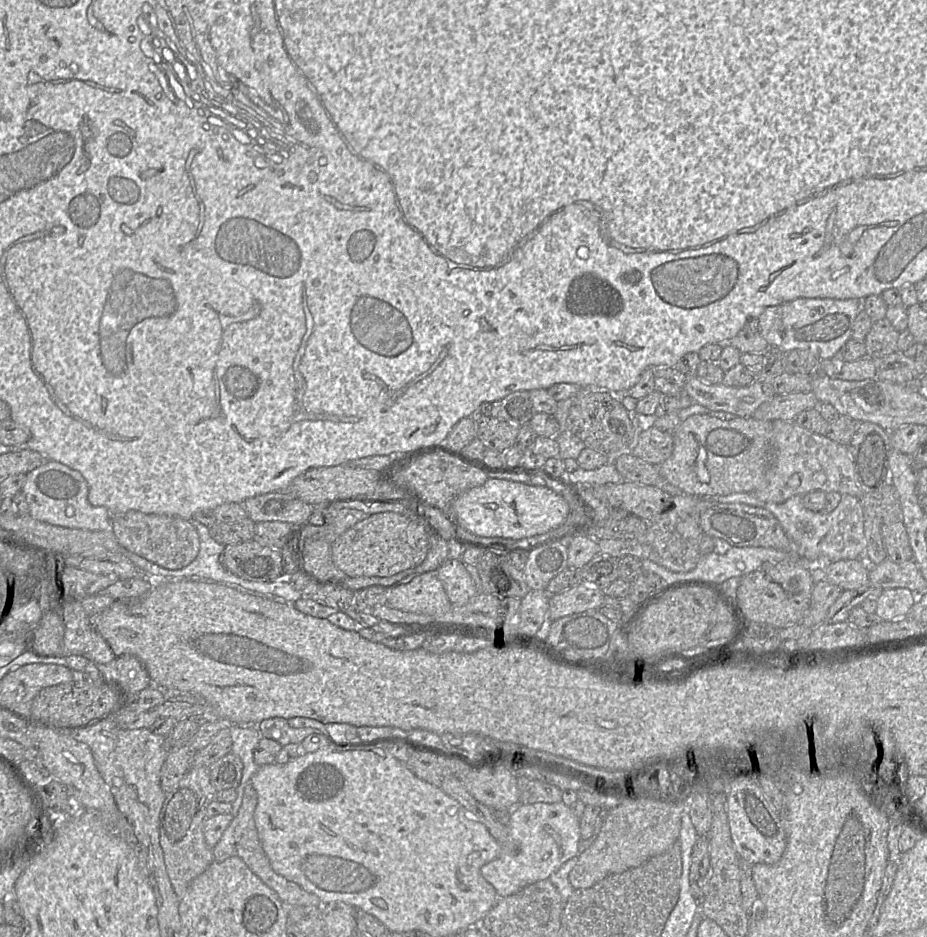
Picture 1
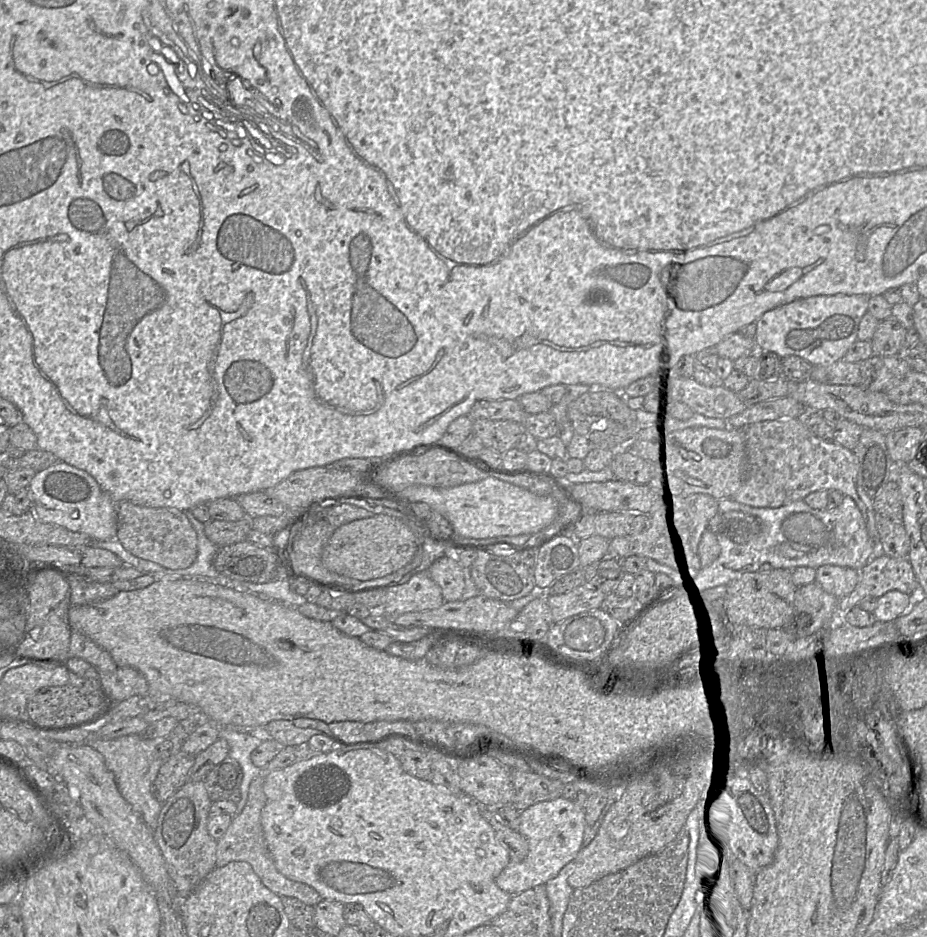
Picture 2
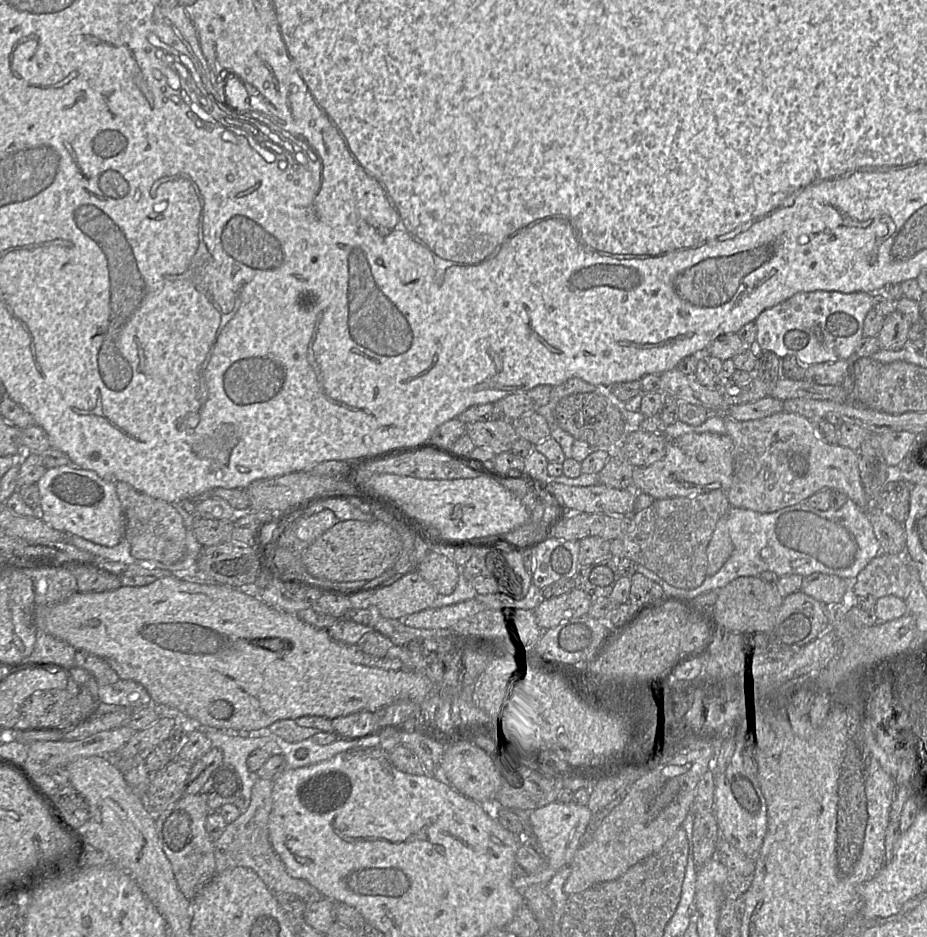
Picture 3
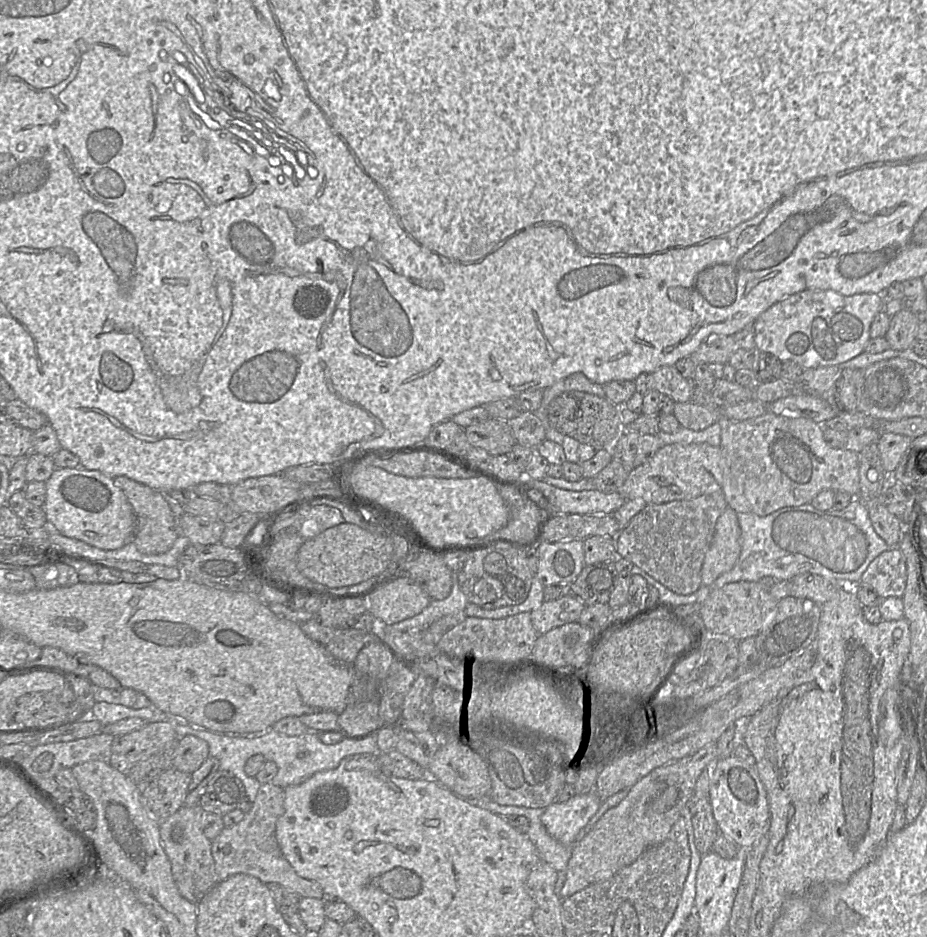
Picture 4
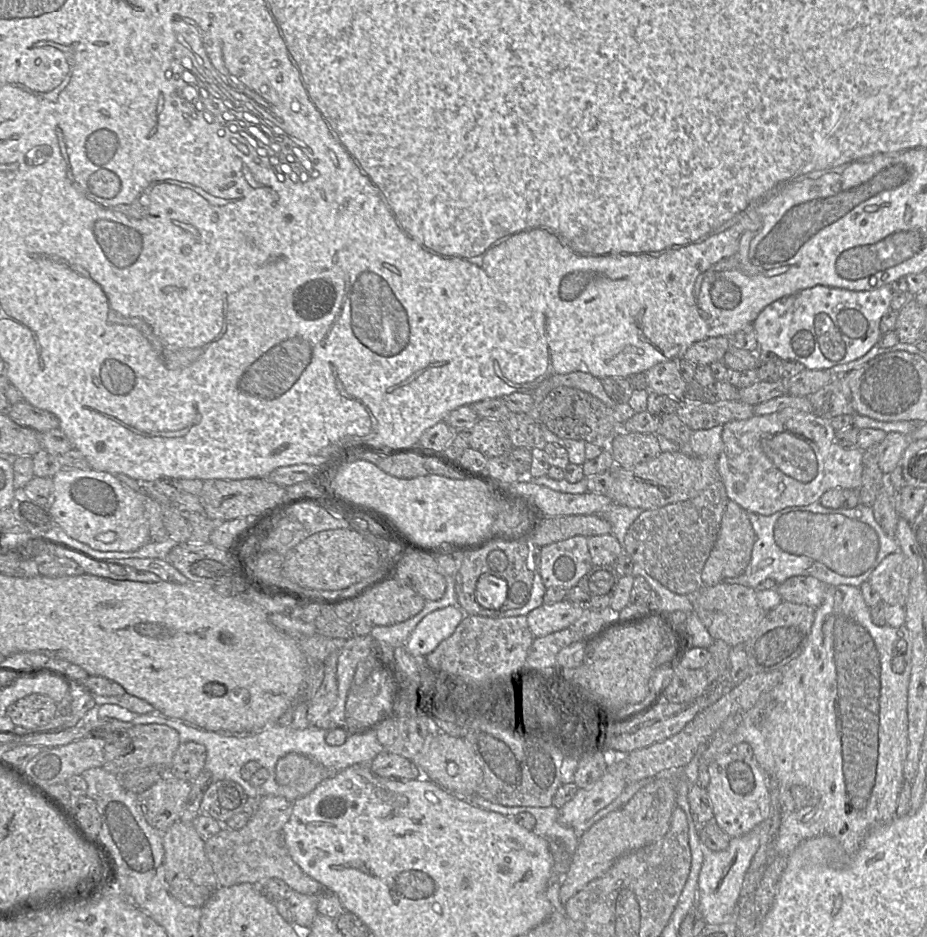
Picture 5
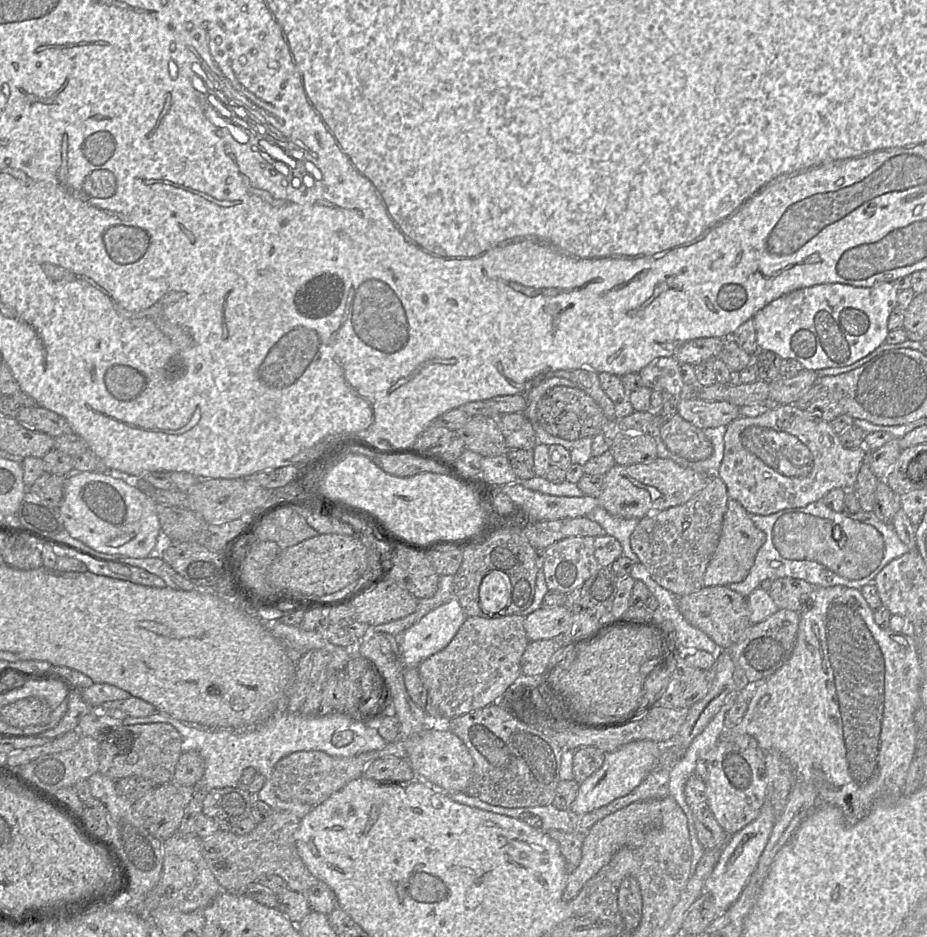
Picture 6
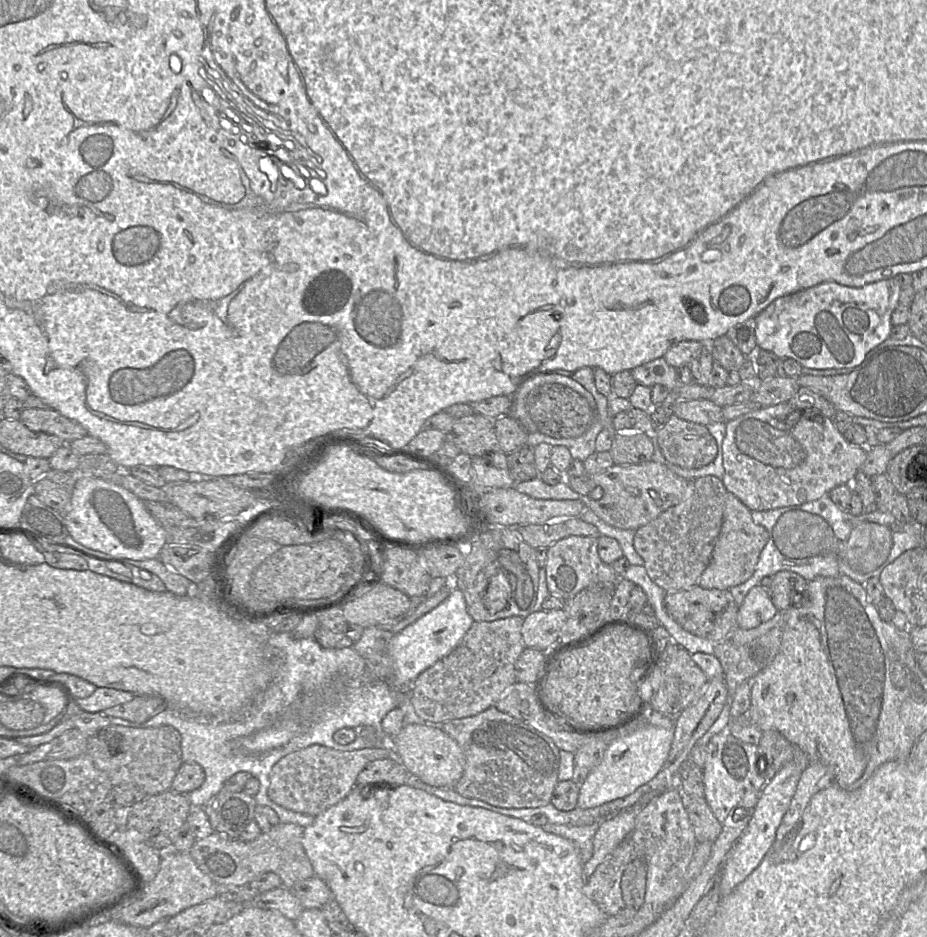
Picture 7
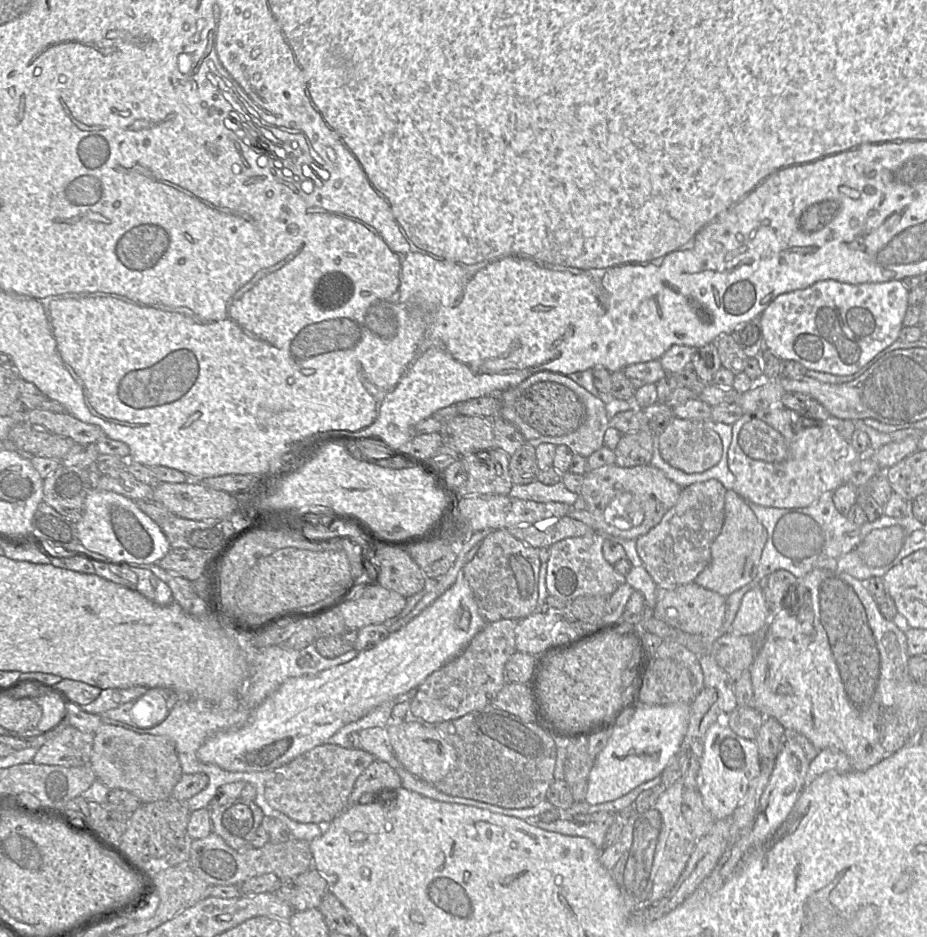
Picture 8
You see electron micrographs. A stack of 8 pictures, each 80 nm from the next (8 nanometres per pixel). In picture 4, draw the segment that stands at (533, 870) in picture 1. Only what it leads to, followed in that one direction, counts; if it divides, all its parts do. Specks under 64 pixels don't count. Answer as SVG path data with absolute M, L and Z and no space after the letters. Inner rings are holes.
M595 790L577 794L567 802L553 802L545 808L541 821L547 832L566 846L573 846L580 830L598 811L601 800Z

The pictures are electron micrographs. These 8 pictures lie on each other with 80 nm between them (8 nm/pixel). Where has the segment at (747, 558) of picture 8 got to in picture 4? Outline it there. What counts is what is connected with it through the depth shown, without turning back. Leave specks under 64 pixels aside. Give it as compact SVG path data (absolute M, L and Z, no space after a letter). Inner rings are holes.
M727 507L716 522L714 536L702 564L702 585L711 585L721 574L730 571L734 567L740 552L741 530L737 513L732 508Z

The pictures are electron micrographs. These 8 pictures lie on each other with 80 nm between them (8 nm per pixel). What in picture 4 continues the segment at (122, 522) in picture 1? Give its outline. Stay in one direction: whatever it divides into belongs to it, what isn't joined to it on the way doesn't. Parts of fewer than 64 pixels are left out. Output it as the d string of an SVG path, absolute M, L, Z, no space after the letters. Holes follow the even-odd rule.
M117 476L113 481L125 494L133 508L136 526L132 543L136 546L137 550L147 555L158 555L167 552L179 537L179 533L177 518L164 498L164 493L138 483L126 476Z

